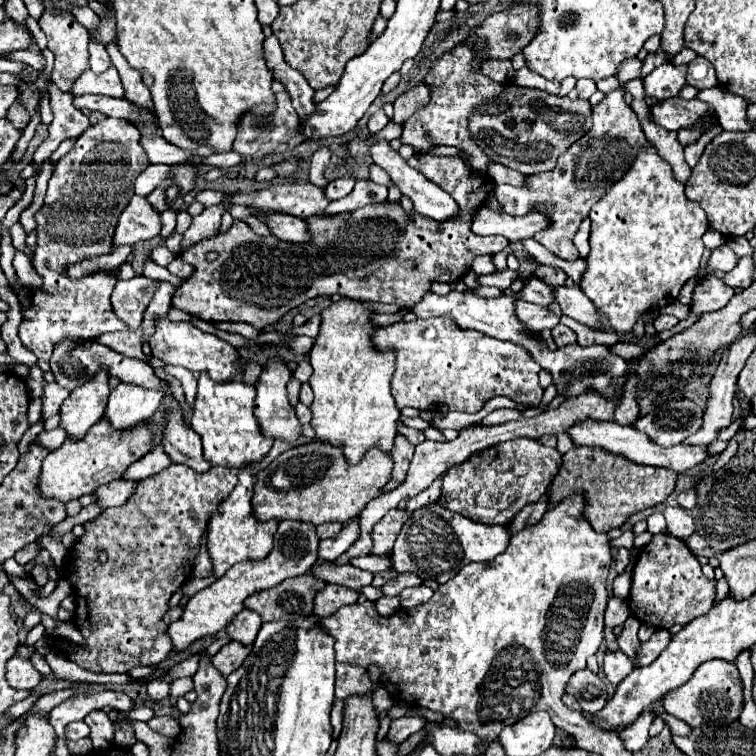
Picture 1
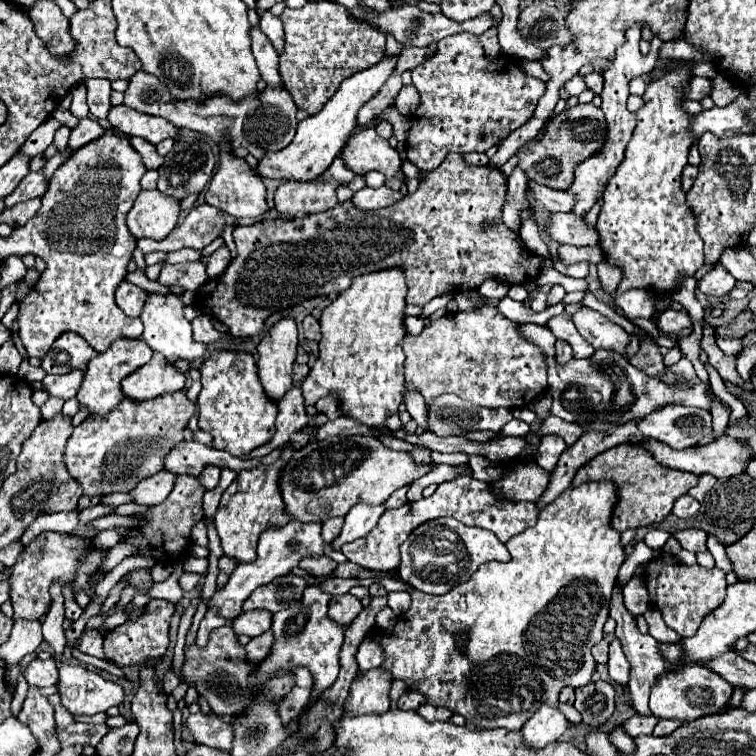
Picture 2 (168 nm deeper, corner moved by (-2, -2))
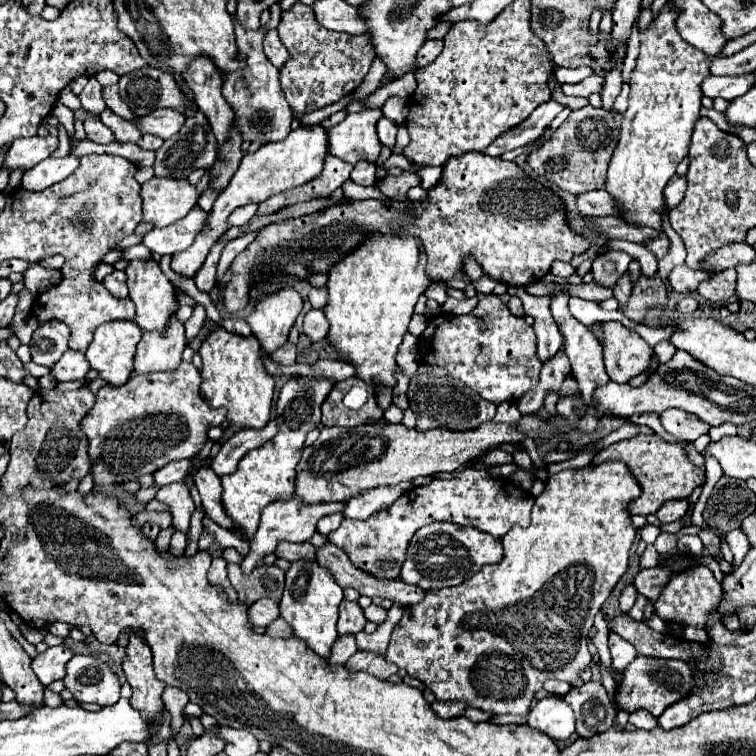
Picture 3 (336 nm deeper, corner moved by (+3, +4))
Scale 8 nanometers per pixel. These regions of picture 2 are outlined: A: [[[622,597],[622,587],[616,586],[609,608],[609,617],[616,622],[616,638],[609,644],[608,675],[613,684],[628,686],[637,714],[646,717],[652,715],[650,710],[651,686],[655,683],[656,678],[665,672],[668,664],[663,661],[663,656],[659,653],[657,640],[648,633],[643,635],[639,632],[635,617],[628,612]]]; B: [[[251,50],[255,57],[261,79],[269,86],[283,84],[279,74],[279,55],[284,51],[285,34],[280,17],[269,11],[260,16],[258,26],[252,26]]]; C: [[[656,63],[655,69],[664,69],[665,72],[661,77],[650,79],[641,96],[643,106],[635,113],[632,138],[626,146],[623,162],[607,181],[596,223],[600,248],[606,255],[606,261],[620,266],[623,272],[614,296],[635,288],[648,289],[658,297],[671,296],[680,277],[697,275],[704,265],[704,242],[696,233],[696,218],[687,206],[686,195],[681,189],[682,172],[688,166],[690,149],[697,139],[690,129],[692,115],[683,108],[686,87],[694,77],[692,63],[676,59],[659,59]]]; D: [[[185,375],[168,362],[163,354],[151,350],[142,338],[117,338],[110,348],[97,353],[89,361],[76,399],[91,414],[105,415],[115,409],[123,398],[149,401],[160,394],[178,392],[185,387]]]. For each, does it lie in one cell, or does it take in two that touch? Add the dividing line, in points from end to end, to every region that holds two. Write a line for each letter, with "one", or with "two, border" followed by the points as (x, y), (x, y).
A: two, border (617, 637), (624, 656), (629, 663), (629, 678), (626, 685)
B: two, border (259, 25), (260, 31), (268, 39), (278, 55)
C: one
D: two, border (154, 351), (144, 364), (137, 367), (121, 381), (121, 388), (125, 397)

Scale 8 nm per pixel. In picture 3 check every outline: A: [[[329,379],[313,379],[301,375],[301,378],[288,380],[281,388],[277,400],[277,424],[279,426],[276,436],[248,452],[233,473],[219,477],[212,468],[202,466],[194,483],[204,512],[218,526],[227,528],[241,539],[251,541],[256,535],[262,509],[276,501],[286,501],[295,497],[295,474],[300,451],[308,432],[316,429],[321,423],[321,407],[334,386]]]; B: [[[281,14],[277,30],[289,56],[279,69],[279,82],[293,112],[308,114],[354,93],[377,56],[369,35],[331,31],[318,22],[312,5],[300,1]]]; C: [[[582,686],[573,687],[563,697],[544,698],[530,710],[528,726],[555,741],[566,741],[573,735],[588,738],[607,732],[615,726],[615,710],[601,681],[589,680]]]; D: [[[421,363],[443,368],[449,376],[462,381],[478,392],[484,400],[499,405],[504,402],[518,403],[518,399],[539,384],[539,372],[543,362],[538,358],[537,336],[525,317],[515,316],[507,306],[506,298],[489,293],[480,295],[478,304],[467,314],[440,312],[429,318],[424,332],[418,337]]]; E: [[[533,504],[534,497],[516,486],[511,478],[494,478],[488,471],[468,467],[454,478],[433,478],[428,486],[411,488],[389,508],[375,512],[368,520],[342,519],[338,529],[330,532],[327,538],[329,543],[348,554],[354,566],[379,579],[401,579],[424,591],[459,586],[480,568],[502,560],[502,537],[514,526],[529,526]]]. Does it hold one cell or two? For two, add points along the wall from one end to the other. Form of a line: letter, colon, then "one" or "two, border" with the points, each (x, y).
A: two, border (220, 477), (222, 508), (231, 520), (235, 532)
B: one
C: two, border (563, 697), (574, 714), (575, 734)
D: one
E: two, border (500, 539), (460, 523), (446, 520), (427, 523), (410, 538), (399, 578)

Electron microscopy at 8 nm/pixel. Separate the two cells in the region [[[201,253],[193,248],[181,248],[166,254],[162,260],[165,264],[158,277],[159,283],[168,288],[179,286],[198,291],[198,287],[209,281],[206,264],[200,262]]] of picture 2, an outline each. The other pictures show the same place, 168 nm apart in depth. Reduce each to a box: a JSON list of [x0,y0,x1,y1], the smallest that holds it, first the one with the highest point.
[[162,248,201,265],[158,260,209,291]]

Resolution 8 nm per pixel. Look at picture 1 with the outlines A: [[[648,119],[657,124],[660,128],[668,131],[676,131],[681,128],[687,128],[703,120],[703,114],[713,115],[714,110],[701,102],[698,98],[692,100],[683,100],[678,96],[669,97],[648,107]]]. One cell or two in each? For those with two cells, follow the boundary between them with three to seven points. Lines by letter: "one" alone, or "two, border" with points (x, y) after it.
A: one

